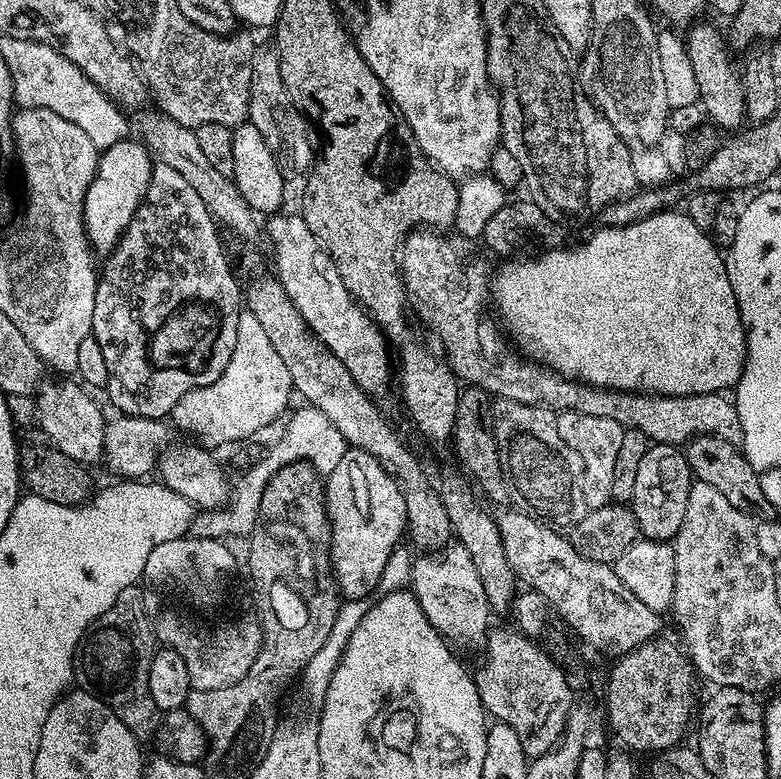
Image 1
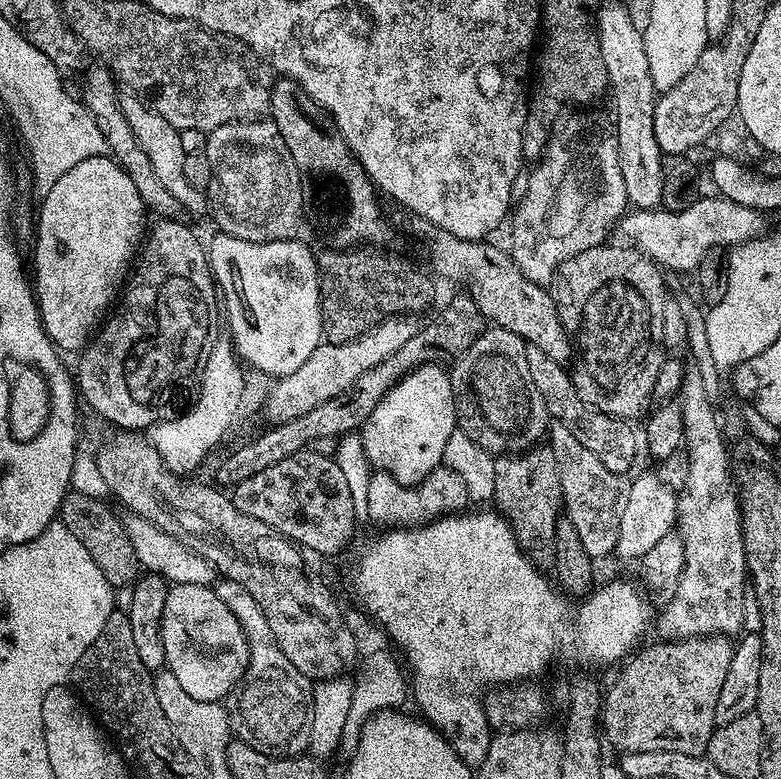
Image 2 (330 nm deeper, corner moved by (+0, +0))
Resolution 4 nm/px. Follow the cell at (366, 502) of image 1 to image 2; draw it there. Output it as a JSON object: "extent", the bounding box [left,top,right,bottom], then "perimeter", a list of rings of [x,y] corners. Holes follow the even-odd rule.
{"extent":[359,363,458,484],"perimeter":[[[428,363],[414,368],[406,373],[381,401],[374,407],[373,413],[366,418],[363,427],[359,429],[362,446],[366,452],[368,463],[378,472],[390,474],[400,483],[417,484],[426,478],[435,468],[441,467],[446,441],[450,434],[458,430],[456,423],[456,407],[452,393],[452,378],[447,371],[440,369],[439,363]]]}

